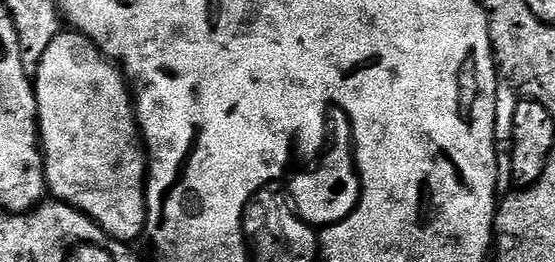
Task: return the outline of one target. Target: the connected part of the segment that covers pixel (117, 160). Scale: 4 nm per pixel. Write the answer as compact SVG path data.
M63 29L58 36L50 42L45 50L44 57L39 61L36 68L36 78L33 80L34 95L38 99L38 133L42 145L42 159L46 163L46 185L49 194L59 203L67 203L69 207L83 211L92 221L98 223L98 230L106 232L112 239L120 239L123 243L130 245L134 238L140 236L146 229L146 176L148 174L148 156L143 140L140 138L138 121L136 118L136 103L129 91L128 80L120 70L117 62L111 61L102 54L100 48L91 39L82 34L81 31Z

